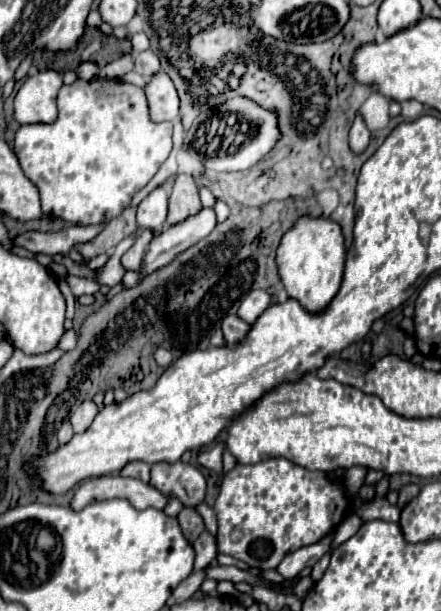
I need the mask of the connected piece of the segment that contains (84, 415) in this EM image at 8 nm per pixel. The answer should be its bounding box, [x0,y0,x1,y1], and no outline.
[69,400,99,432]

